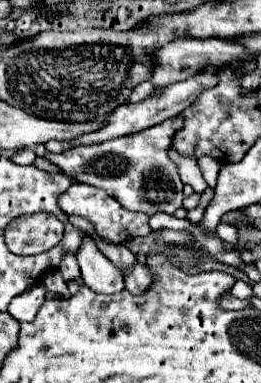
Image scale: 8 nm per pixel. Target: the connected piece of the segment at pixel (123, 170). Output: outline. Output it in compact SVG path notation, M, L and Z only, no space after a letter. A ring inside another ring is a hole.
M171 117L145 131L117 137L99 145L73 147L63 153L47 153L47 159L63 169L65 175L77 179L79 183L89 183L105 189L113 199L117 199L129 211L143 211L153 215L157 211L173 215L183 205L183 183L177 175L175 163L167 157L171 139L177 129L183 127L183 119Z

